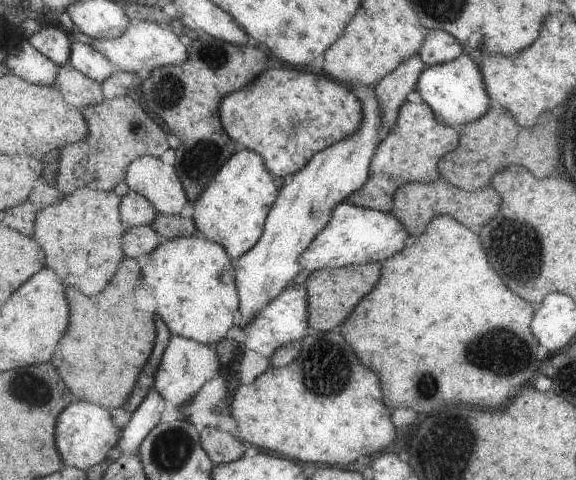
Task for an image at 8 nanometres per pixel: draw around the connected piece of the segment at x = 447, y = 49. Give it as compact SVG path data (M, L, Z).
M430 29L420 56L427 66L451 62L465 53L461 41L443 29Z

